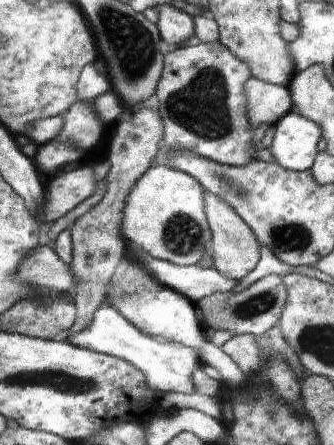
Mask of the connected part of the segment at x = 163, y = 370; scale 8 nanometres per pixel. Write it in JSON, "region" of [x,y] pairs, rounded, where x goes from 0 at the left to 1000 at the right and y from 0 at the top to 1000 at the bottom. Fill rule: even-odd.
{"region":[[[320,674],[290,694],[287,708],[281,708],[275,724],[266,726],[263,739],[228,751],[216,746],[204,753],[198,769],[222,778],[269,782],[308,796],[338,798],[401,818],[419,834],[434,836],[437,861],[446,865],[446,892],[440,899],[449,897],[458,879],[470,879],[473,883],[527,881],[545,888],[587,881],[575,863],[572,843],[593,827],[596,793],[545,773],[449,757],[443,751],[422,746],[392,721],[383,721],[347,697],[335,683],[326,683]]]}

